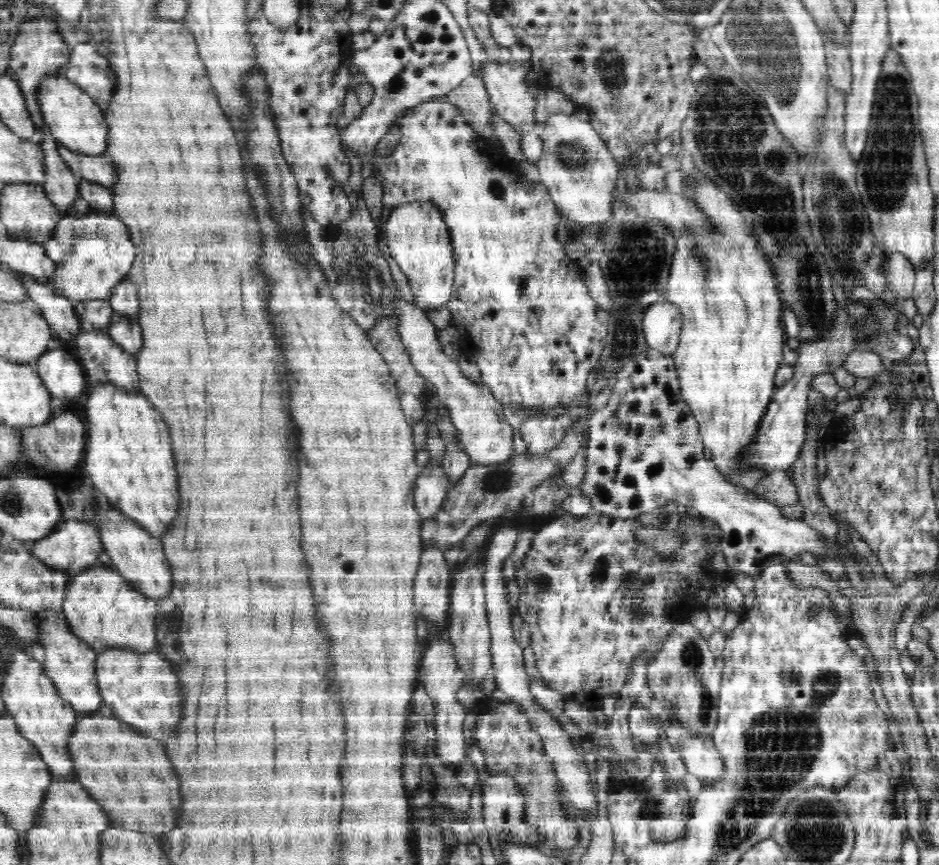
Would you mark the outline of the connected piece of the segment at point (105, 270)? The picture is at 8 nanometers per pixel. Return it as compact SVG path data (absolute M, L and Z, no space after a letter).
M90 210L89 213L80 216L62 215L51 238L43 245L46 254L56 265L52 286L72 304L107 300L131 270L137 255L135 244L131 241L124 221L114 212L102 213L96 210Z

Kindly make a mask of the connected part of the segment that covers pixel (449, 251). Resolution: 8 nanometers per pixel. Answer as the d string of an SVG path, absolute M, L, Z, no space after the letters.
M414 200L408 204L400 204L392 210L385 222L384 237L391 258L394 258L408 278L416 307L426 312L426 307L440 308L452 299L454 260L451 233L447 229L443 213L431 201Z

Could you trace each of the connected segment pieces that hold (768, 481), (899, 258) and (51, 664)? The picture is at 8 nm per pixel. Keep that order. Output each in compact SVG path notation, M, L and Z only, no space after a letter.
M774 470L765 476L754 490L757 496L765 500L772 500L776 507L794 505L799 503L797 488L784 470Z
M900 252L889 253L886 258L886 266L883 268L885 282L892 286L892 292L898 299L910 299L915 288L915 269L910 261Z
M61 610L39 611L39 621L43 624L43 639L39 640L40 646L44 649L43 667L46 676L55 684L59 695L79 715L103 711L103 700L95 673L97 652L72 634Z

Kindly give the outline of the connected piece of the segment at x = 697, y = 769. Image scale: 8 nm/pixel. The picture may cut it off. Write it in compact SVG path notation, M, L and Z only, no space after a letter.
M666 724L664 734L671 747L681 756L687 772L702 778L704 786L712 786L712 782L720 782L724 778L726 767L708 735L696 735L684 730L684 727L676 727L676 724Z

